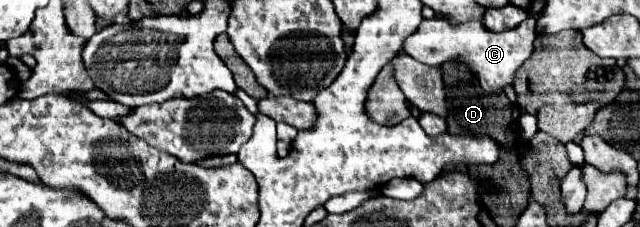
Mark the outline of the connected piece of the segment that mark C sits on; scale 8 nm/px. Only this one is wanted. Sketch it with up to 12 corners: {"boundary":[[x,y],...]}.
{"boundary":[[423,19],[403,51],[465,61],[485,93],[513,83],[535,21],[489,33],[479,21]]}

